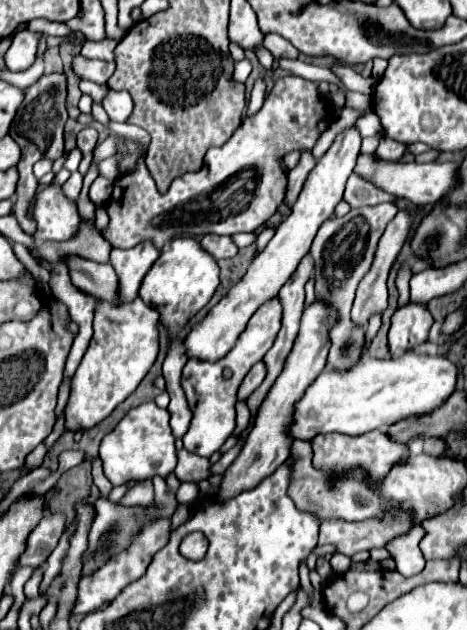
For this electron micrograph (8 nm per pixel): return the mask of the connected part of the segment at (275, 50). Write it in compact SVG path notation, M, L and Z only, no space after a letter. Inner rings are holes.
M268 34L264 36L264 48L268 48L272 52L272 56L280 56L280 58L290 58L290 60L296 60L300 52L292 50L288 46L288 42L282 38L282 36L276 36L276 34Z

